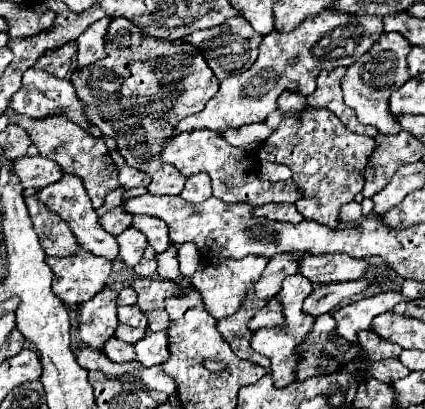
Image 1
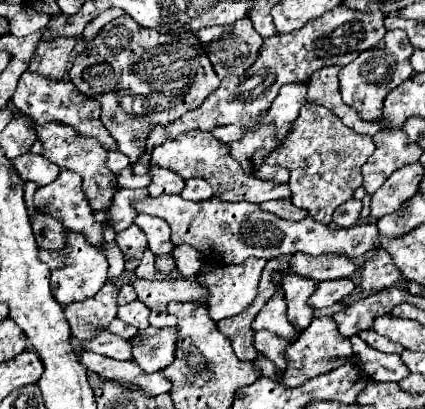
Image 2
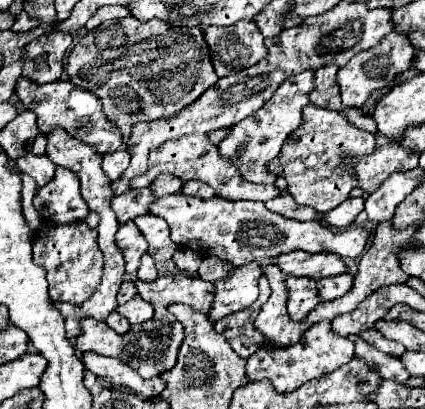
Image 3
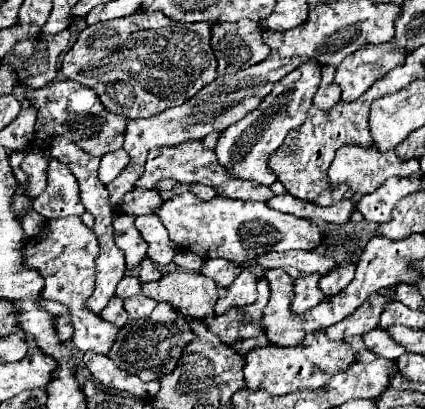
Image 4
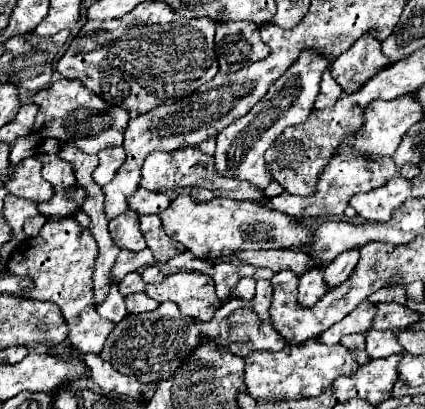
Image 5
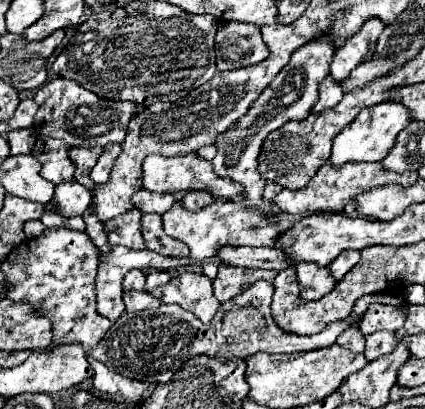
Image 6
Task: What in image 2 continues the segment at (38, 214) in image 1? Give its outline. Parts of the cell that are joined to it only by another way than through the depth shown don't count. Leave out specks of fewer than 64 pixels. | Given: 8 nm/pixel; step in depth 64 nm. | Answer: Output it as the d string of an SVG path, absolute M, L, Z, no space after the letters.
M38 210L32 212L32 228L34 236L40 248L44 250L64 250L66 248L66 228L62 226L60 220L54 216L42 214Z

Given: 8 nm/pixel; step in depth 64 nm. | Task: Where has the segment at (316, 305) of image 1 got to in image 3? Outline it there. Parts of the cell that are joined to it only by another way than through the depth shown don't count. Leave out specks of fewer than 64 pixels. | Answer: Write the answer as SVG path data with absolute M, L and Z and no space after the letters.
M344 272L344 276L332 276L328 280L318 282L318 296L320 302L330 302L334 298L344 296L352 288L352 276Z

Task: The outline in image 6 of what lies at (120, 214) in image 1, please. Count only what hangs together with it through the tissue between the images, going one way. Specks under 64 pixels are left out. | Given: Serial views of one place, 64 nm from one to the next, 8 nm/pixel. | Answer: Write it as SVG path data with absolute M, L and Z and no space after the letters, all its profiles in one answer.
M140 188L134 196L132 196L132 204L140 210L140 212L156 212L156 214L164 214L168 208L172 208L174 196L172 194L158 194L158 192L148 192L144 188Z

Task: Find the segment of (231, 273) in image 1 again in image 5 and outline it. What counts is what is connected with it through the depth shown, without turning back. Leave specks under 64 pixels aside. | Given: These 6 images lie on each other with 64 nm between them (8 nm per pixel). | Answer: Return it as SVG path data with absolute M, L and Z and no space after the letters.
M242 278L238 280L236 288L232 288L230 298L240 298L240 300L252 300L254 298L254 278Z

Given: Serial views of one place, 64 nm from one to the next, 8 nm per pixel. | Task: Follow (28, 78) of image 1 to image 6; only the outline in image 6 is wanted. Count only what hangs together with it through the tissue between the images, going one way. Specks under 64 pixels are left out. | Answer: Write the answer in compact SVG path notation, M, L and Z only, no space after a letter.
M66 78L50 80L42 88L38 88L34 102L40 106L34 116L36 132L42 136L60 138L68 146L80 146L80 148L94 148L94 146L104 148L110 142L122 144L128 122L136 112L136 104L98 98L90 90L82 88L78 82Z

